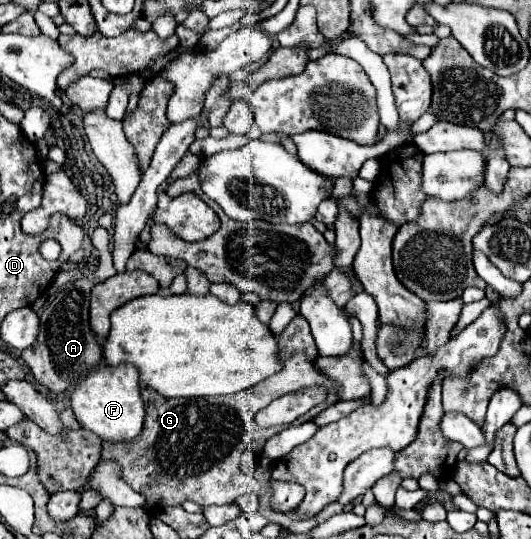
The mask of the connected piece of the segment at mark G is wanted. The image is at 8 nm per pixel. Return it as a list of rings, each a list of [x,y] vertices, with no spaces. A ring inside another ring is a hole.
[[[296,315],[290,325],[284,329],[282,337],[278,339],[278,347],[280,347],[280,361],[282,361],[282,369],[278,373],[274,373],[272,377],[264,379],[262,383],[240,391],[236,395],[226,395],[226,397],[200,397],[200,399],[166,399],[162,395],[158,395],[154,389],[144,387],[142,389],[142,399],[144,399],[144,407],[146,407],[146,419],[144,419],[144,433],[138,441],[134,441],[132,445],[114,445],[114,443],[104,443],[102,445],[102,459],[114,459],[122,465],[122,477],[126,479],[126,483],[138,491],[144,497],[144,509],[148,513],[156,513],[160,509],[172,507],[172,505],[180,505],[182,501],[194,501],[200,507],[210,507],[210,505],[226,505],[226,503],[234,503],[240,495],[244,493],[256,493],[262,495],[266,487],[272,489],[272,509],[280,511],[280,513],[288,513],[292,509],[296,509],[302,503],[304,497],[304,489],[296,483],[274,483],[268,481],[268,485],[256,481],[252,475],[242,471],[242,461],[248,453],[260,451],[260,447],[266,443],[268,437],[272,437],[274,433],[282,431],[282,427],[258,427],[256,423],[256,413],[260,409],[264,409],[266,405],[270,405],[274,399],[288,395],[288,393],[296,393],[300,389],[304,389],[310,383],[318,383],[328,387],[328,391],[334,391],[334,385],[330,383],[330,379],[326,379],[320,371],[316,371],[314,367],[314,357],[318,357],[316,345],[312,341],[312,333],[310,327],[306,325],[306,319]]]

